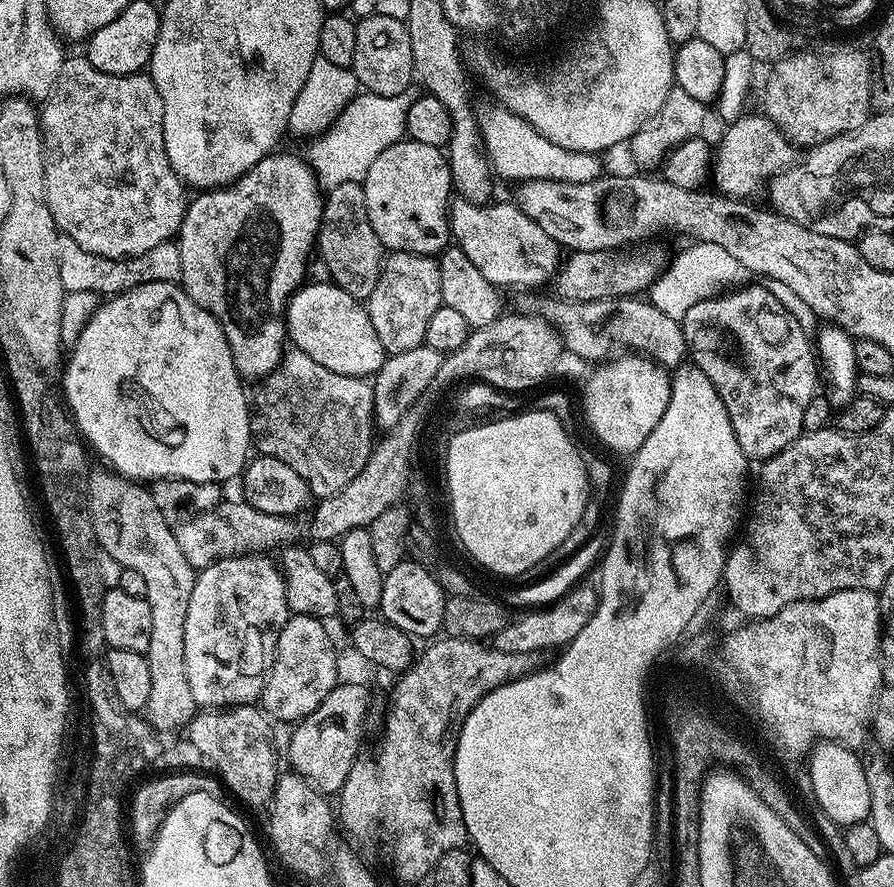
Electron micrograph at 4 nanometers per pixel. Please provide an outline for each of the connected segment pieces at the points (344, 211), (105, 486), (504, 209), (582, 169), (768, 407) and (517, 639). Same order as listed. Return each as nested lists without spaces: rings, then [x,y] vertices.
[[[361,181],[342,182],[327,189],[324,213],[320,219],[318,256],[326,262],[332,275],[331,283],[346,290],[346,294],[361,302],[367,301],[368,296],[374,294],[374,286],[378,286],[380,272],[384,269],[386,249],[378,234],[374,234],[374,226],[370,226],[366,194]]]
[[[111,470],[96,472],[87,477],[86,499],[89,518],[92,520],[99,551],[110,554],[121,568],[138,570],[146,582],[144,599],[150,606],[150,646],[146,653],[150,666],[150,702],[146,719],[157,733],[183,729],[198,711],[194,694],[190,694],[190,682],[186,679],[186,610],[190,606],[190,590],[194,590],[197,570],[186,562],[178,544],[173,525],[162,518],[162,510],[154,503],[151,491],[143,483],[118,476]]]
[[[459,198],[453,199],[448,209],[448,231],[455,247],[460,248],[462,254],[466,254],[466,258],[470,258],[474,266],[478,266],[478,270],[482,270],[486,282],[497,286],[513,284],[516,288],[528,288],[532,280],[536,284],[544,284],[547,280],[549,283],[562,263],[560,245],[554,238],[550,238],[550,234],[546,234],[546,230],[542,230],[542,226],[538,226],[538,222],[534,222],[534,218],[530,218],[515,202],[475,204]]]
[[[503,106],[496,108],[480,108],[478,119],[480,133],[484,135],[484,150],[495,175],[504,180],[520,180],[516,182],[543,182],[546,180],[563,180],[569,184],[582,184],[587,180],[595,180],[602,169],[595,155],[590,152],[566,150],[550,138],[542,138],[530,122],[518,118],[510,109]]]
[[[751,284],[690,306],[682,327],[691,363],[699,366],[702,374],[714,382],[714,390],[718,390],[730,414],[738,446],[742,446],[749,461],[763,462],[790,446],[790,442],[797,440],[804,432],[802,414],[806,414],[806,406],[810,406],[812,397],[818,392],[818,357],[813,341],[804,337],[807,336],[806,329],[776,301],[771,287],[759,288]]]
[[[576,586],[572,588],[571,591],[568,591],[562,597],[558,597],[556,601],[552,602],[551,604],[547,606],[533,607],[531,610],[525,611],[523,614],[520,614],[520,615],[525,614],[525,616],[520,616],[517,618],[517,620],[516,620],[516,617],[509,619],[507,626],[503,628],[501,632],[496,633],[494,637],[494,647],[497,648],[498,650],[502,650],[503,652],[509,652],[510,654],[524,654],[524,653],[530,653],[530,652],[534,652],[537,654],[543,654],[543,652],[546,651],[547,648],[556,648],[555,650],[563,649],[574,638],[578,638],[578,634],[582,634],[582,626],[586,626],[586,622],[590,622],[590,618],[596,612],[596,606],[598,603],[597,589],[595,587],[592,587],[592,588],[582,588],[582,587],[583,586]]]

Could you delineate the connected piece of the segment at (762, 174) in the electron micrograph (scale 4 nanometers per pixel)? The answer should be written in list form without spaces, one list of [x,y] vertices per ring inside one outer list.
[[[741,114],[731,121],[724,137],[714,148],[714,163],[710,173],[716,179],[717,193],[731,198],[752,198],[756,191],[763,189],[773,176],[785,172],[798,160],[798,148],[784,131],[763,114],[748,116]]]

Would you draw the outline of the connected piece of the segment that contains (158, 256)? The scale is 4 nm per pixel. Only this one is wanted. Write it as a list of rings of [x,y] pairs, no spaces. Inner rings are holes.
[[[61,235],[58,246],[58,274],[62,274],[62,286],[65,293],[88,290],[95,292],[101,298],[111,298],[134,286],[142,286],[146,282],[177,283],[182,274],[182,254],[179,243],[169,242],[154,246],[154,250],[146,250],[146,254],[115,260],[98,254],[90,254],[90,250],[82,250],[78,242]]]

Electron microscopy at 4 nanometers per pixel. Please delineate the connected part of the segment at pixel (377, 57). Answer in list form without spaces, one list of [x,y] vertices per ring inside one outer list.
[[[366,16],[357,23],[358,50],[354,52],[351,69],[356,73],[361,89],[379,96],[397,96],[414,84],[414,50],[410,50],[408,25],[398,18]]]

